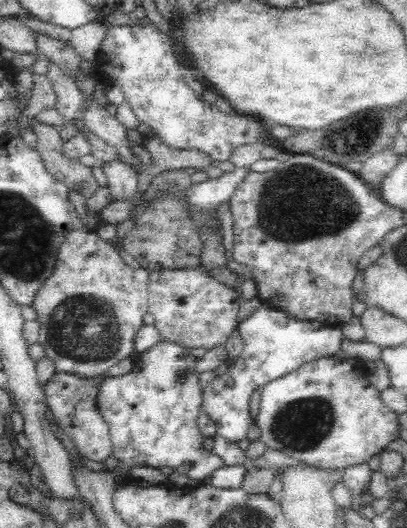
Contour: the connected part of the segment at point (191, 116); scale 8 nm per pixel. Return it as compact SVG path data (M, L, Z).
M153 23L147 26L110 26L107 30L105 40L102 42L99 53L99 70L113 78L124 94L133 113L137 116L144 130L151 135L157 135L167 146L179 150L201 150L211 157L211 160L221 162L229 161L229 156L235 148L243 144L255 144L263 146L265 138L266 123L255 116L237 114L230 116L219 111L215 105L203 101L201 96L195 95L193 90L185 83L183 77L183 66L177 60L174 52L172 39L163 34Z

